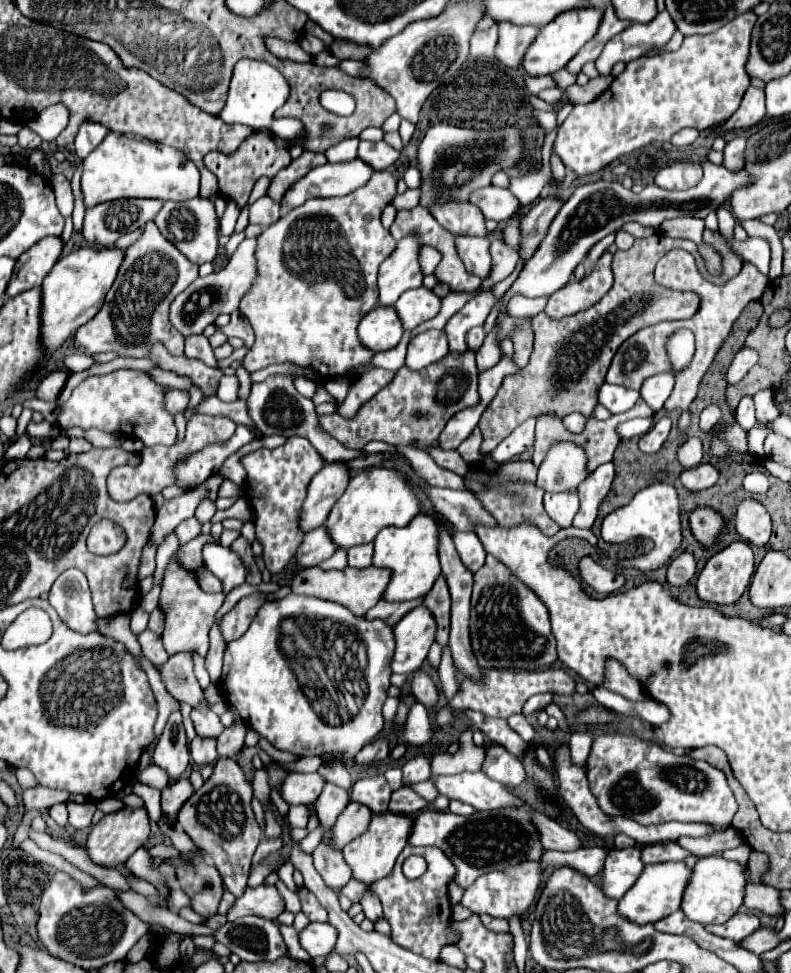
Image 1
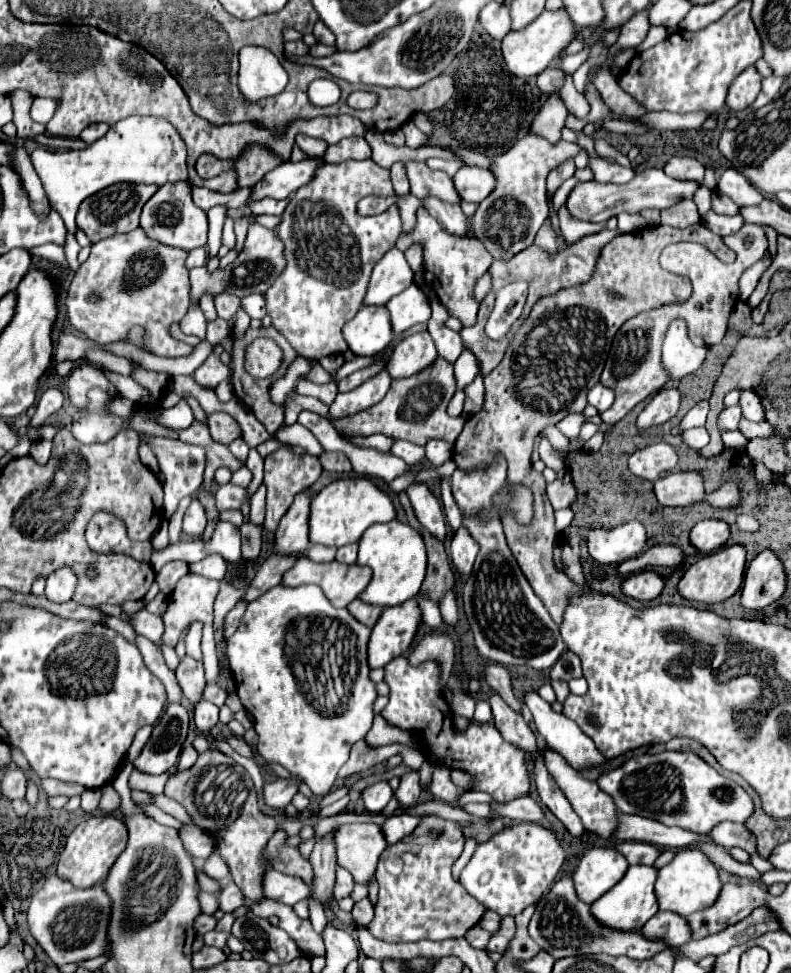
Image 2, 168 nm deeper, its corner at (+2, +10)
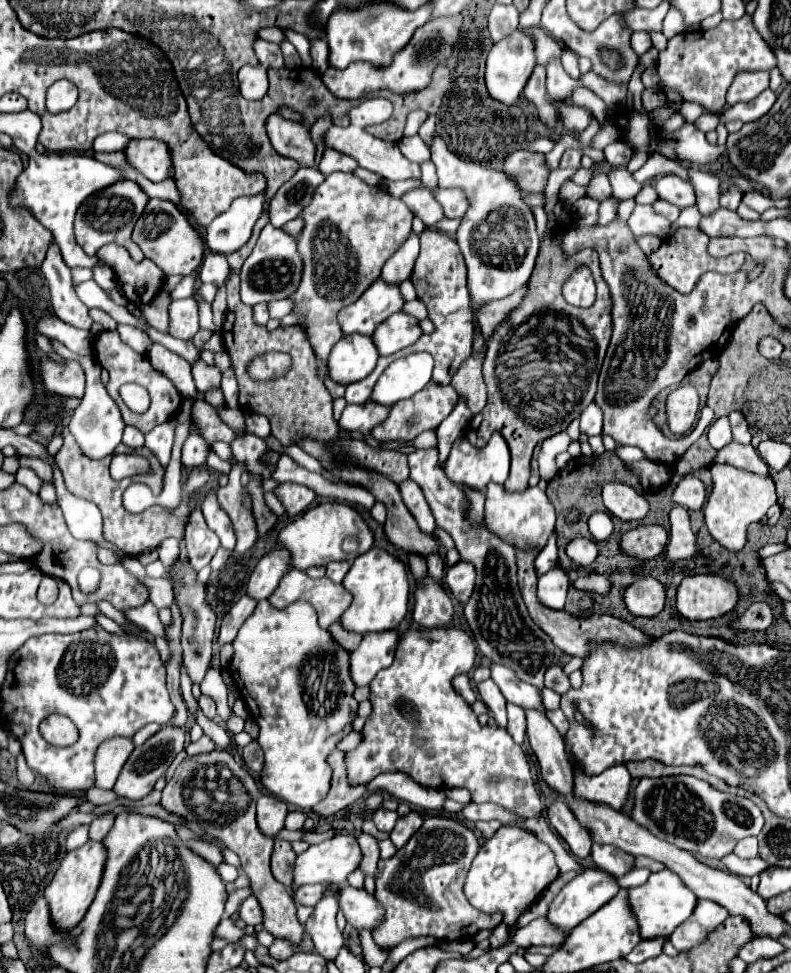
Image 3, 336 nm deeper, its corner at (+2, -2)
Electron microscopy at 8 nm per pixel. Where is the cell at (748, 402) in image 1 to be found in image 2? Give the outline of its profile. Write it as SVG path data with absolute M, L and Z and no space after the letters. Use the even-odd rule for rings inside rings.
M739 406L724 407L718 416L717 425L719 430L737 430L742 411Z

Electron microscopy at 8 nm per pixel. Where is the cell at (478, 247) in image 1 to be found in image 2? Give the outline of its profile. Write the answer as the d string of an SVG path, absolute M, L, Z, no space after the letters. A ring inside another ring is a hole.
M429 197L423 201L423 207L437 219L437 223L441 223L441 227L445 227L445 231L449 231L451 235L457 237L469 237L469 217L465 217L465 213L461 211L459 205L449 205L449 203L441 203L435 197Z

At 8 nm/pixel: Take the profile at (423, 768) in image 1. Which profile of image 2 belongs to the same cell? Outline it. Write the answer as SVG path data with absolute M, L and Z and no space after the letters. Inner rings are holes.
M411 769L399 779L399 787L395 791L397 799L401 801L401 807L413 807L419 799L421 787L419 787L419 769Z

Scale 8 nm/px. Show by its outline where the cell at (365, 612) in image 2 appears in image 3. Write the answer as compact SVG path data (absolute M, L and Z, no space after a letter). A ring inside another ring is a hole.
M333 623L329 629L327 629L331 635L333 635L333 639L337 639L337 643L341 643L341 647L345 647L345 651L355 651L357 647L359 647L359 643L361 643L361 635L357 635L357 633L349 633L349 631L345 631L343 627L341 627L341 623Z

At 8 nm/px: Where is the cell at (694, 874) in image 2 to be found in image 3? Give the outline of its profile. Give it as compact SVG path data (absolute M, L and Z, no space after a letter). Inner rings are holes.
M667 869L651 873L647 883L629 889L629 907L637 919L639 935L643 939L669 937L679 923L689 919L695 903L697 903L697 897L681 883L681 879L673 871L667 871Z

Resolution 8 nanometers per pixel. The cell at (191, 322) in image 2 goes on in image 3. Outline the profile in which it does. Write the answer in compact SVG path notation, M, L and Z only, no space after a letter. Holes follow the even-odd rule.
M193 297L173 301L169 305L169 335L177 339L191 339L199 331L197 303Z

